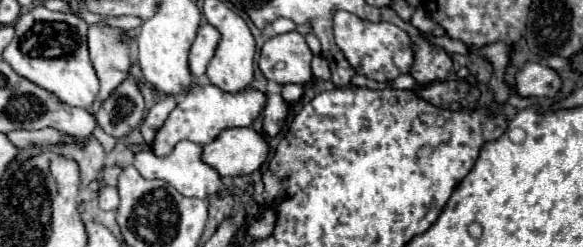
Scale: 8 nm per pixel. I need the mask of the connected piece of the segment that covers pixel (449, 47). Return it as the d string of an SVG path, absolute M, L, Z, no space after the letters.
M430 35L430 39L432 39L436 45L444 47L448 53L468 53L468 49L466 49L466 45L464 45L462 41L454 41L454 39L450 39L450 37L432 37L432 35Z

